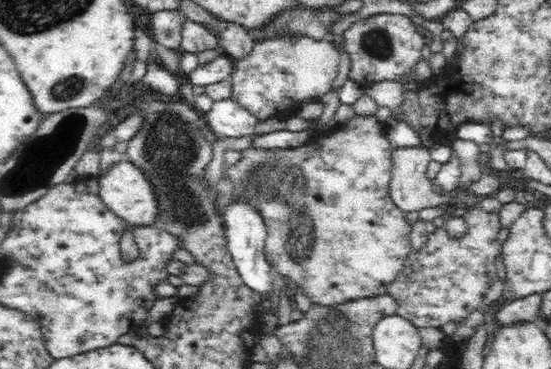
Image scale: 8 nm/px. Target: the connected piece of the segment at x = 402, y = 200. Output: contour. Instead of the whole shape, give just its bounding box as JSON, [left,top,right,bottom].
[389,146,456,211]

